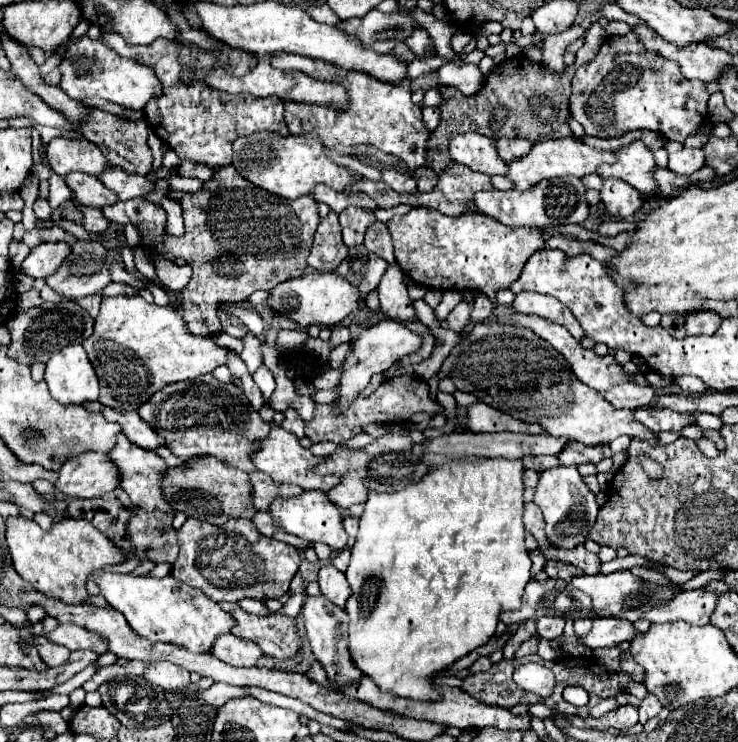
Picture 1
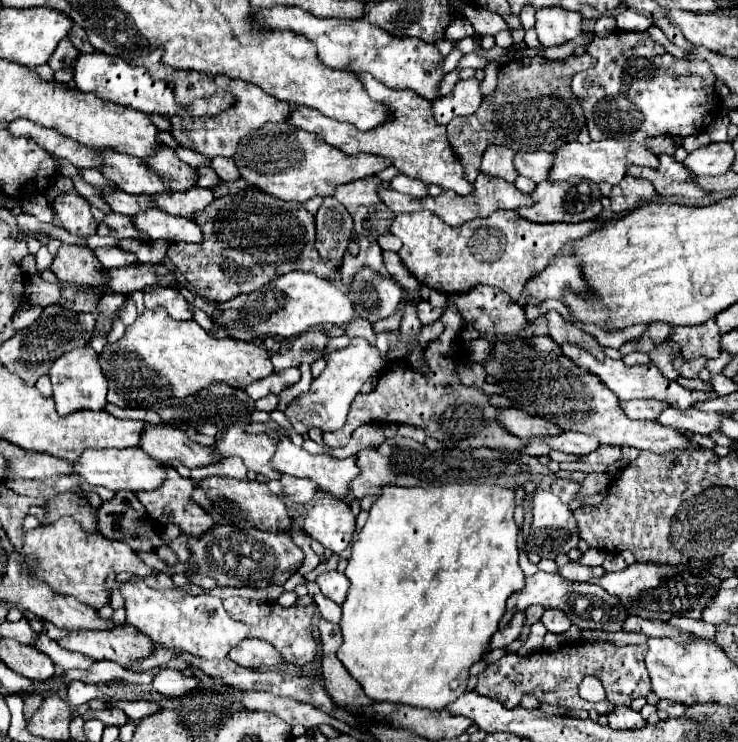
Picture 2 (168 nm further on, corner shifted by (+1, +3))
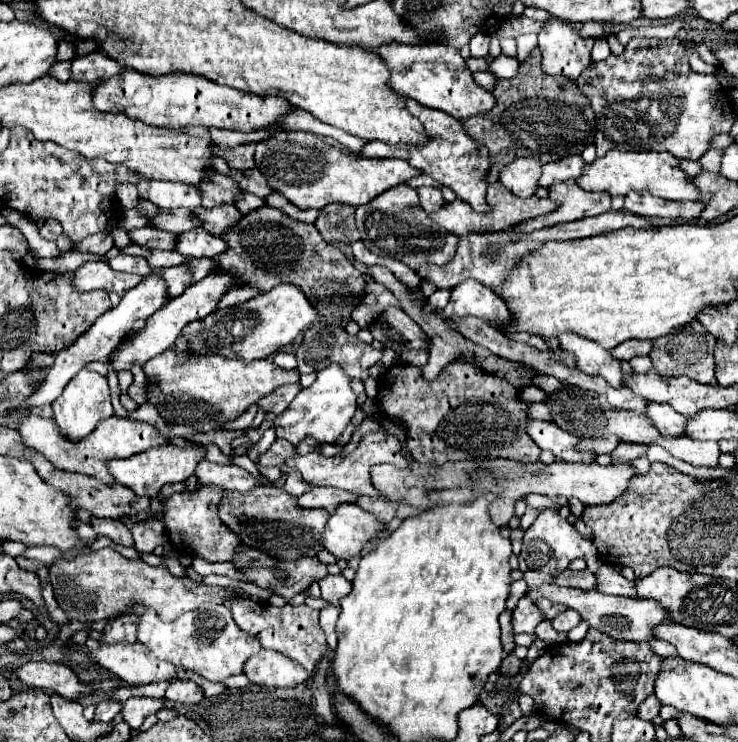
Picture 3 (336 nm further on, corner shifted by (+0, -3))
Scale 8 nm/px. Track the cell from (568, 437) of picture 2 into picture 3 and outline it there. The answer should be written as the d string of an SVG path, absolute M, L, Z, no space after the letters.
M616 435L595 439L585 438L580 441L578 449L580 449L580 451L596 453L597 455L610 454L618 447L618 443L622 443L622 439L616 437Z

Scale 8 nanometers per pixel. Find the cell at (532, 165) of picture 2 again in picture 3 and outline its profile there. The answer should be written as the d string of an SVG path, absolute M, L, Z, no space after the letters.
M570 155L566 159L560 159L558 163L546 163L542 167L540 185L550 187L554 181L566 181L566 179L578 179L582 175L582 169L586 167L586 161L582 155Z

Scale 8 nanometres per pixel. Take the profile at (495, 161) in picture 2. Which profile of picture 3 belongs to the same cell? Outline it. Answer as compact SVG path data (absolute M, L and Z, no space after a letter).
M516 159L500 173L500 183L518 197L532 197L538 191L542 163L538 159Z

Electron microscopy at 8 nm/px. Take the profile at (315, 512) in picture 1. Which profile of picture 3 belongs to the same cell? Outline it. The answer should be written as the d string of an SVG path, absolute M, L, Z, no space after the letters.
M354 503L338 507L326 523L324 547L338 559L352 559L372 541L386 523Z

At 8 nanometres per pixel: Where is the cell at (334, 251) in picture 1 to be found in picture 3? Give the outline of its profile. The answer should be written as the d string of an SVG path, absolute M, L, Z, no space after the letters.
M330 203L320 209L320 215L316 219L316 229L324 237L324 241L342 241L342 243L354 243L360 239L356 223L354 223L354 207L346 207L342 203Z

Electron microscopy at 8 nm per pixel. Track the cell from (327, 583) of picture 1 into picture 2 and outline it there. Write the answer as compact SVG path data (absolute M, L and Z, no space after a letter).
M327 571L327 573L317 577L317 585L321 587L321 593L325 597L329 597L337 605L341 605L345 601L345 597L347 597L349 579L339 571Z

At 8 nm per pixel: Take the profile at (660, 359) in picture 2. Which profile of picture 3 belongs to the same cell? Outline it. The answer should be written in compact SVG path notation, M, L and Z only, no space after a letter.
M698 321L686 323L686 327L670 331L670 335L654 341L654 347L650 351L652 367L658 371L658 375L688 375L698 383L710 383L714 379L714 345L716 337L708 333Z

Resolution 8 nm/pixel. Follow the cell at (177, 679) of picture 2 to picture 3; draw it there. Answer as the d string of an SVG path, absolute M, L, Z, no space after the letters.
M174 679L174 683L170 683L168 689L166 689L166 699L172 701L172 703L194 705L194 703L200 703L204 699L204 693L194 681Z

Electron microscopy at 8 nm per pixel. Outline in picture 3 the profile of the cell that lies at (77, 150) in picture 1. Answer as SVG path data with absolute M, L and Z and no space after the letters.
M140 179L140 183L136 187L144 199L152 201L160 209L178 209L178 207L196 209L202 203L200 189L186 187L186 183L166 183L166 181Z

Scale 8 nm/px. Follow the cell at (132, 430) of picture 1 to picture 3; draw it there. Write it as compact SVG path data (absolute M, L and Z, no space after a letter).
M202 461L196 467L196 477L202 485L218 485L222 489L238 491L238 493L248 493L250 489L258 487L260 481L252 477L246 469L234 467L234 465L214 465L210 461Z

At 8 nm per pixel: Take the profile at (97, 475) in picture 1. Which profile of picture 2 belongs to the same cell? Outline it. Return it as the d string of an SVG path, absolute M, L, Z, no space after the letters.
M131 447L131 449L87 449L79 457L79 461L73 463L73 473L79 475L79 479L91 487L107 487L111 491L119 491L119 489L151 491L151 489L157 489L161 485L161 481L165 479L163 463L153 461L139 447Z

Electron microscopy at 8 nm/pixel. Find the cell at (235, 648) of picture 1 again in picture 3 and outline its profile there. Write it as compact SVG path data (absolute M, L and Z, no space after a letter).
M262 649L258 655L250 657L244 675L248 675L252 683L264 687L296 687L310 677L300 663L270 649Z

